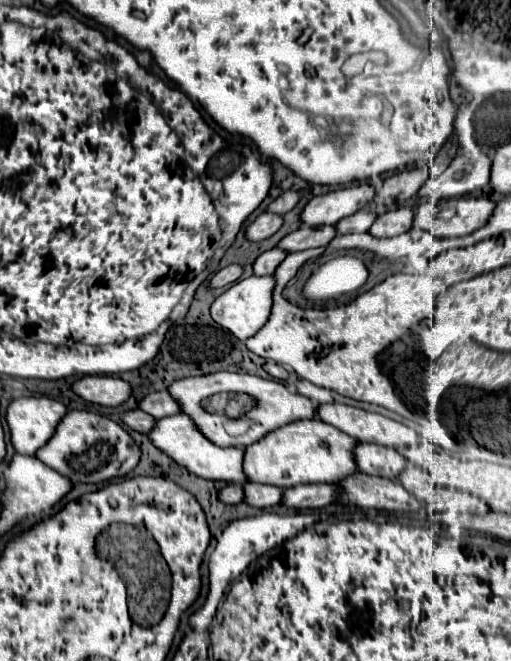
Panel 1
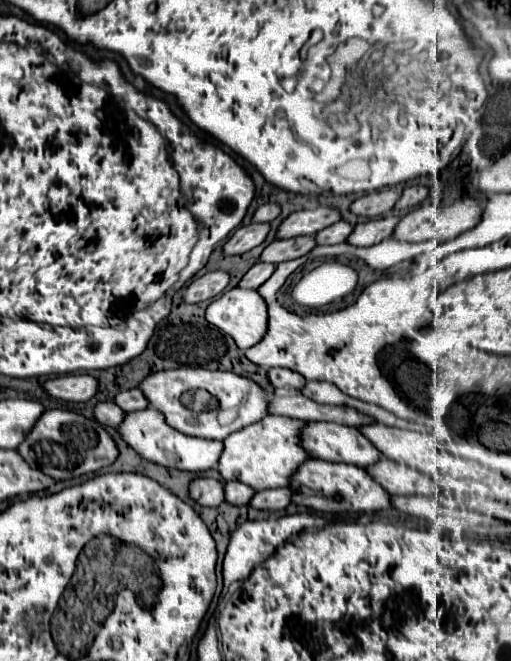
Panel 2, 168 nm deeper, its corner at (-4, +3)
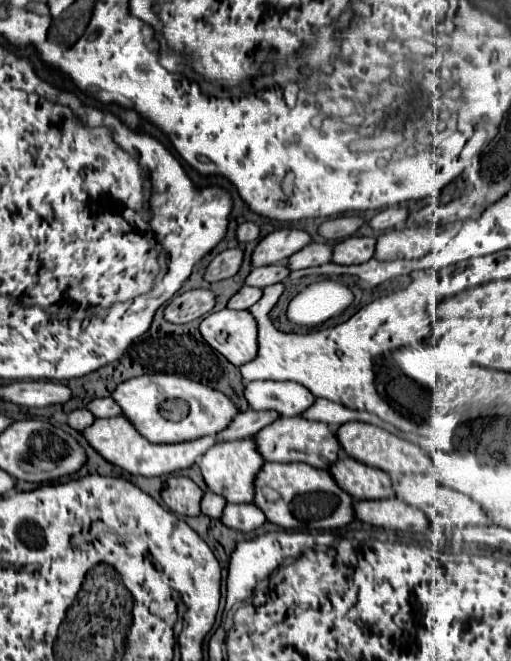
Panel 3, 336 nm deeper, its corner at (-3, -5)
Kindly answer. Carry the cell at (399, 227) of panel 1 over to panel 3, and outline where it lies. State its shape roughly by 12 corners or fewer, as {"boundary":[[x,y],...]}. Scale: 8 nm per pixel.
{"boundary":[[347,237],[333,247],[339,265],[375,255],[375,237]]}

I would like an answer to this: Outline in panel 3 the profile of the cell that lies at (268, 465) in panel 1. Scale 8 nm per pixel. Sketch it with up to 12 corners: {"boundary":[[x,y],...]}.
{"boundary":[[255,437],[215,443],[199,463],[227,503],[253,503],[265,459]]}

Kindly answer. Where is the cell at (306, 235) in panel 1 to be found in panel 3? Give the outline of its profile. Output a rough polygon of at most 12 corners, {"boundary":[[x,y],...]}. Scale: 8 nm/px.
{"boundary":[[287,263],[253,267],[247,285],[265,289],[289,275]]}

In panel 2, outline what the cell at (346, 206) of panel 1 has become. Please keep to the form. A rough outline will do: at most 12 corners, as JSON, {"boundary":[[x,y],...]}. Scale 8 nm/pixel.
{"boundary":[[332,207],[288,215],[276,239],[316,235],[340,221]]}

